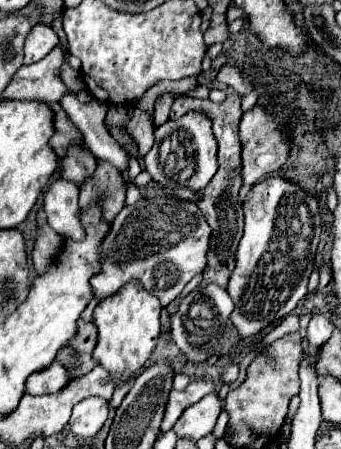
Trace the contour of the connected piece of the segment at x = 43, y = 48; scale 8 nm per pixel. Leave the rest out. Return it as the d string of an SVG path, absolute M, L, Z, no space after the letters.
M45 24L33 26L25 38L23 64L39 62L43 56L49 54L49 50L55 48L57 42L59 42L59 36L51 26L45 26Z

